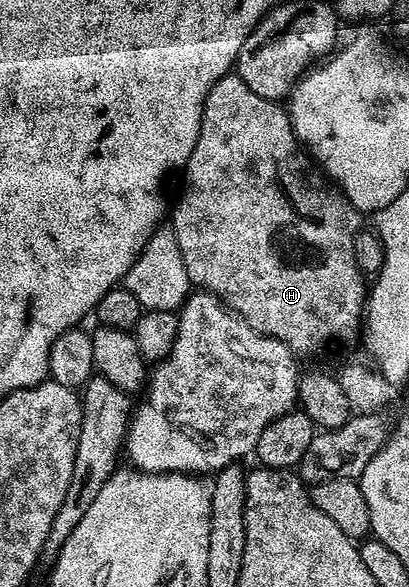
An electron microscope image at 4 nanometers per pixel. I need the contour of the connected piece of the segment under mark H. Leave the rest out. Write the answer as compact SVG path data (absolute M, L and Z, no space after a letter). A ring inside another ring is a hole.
M237 73L226 75L216 81L202 107L200 133L184 168L186 184L183 185L182 196L174 207L172 220L176 241L180 245L180 253L184 257L184 265L188 269L191 284L198 289L205 288L225 305L227 311L234 312L261 335L278 339L284 345L288 345L298 357L318 355L329 343L352 342L354 330L362 323L362 310L365 307L367 310L368 307L368 283L362 280L362 271L358 268L358 255L354 252L354 234L361 229L363 216L350 204L348 197L342 194L329 178L324 177L317 166L311 163L310 167L309 162L311 163L311 160L300 150L287 108L273 99L260 97L260 93L252 93L252 89L244 85L244 81Z

